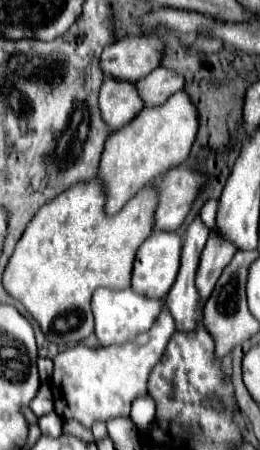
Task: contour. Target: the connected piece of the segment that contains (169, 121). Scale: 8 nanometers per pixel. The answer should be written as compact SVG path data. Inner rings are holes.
M175 92L165 104L155 108L143 108L127 126L113 132L103 148L99 174L101 186L105 190L105 214L117 214L123 204L135 196L143 186L163 176L171 168L177 168L189 156L191 144L197 132L195 106L183 92Z

